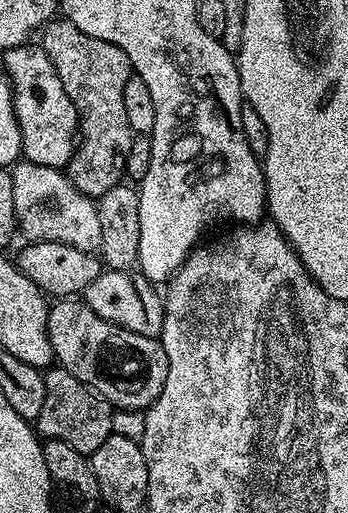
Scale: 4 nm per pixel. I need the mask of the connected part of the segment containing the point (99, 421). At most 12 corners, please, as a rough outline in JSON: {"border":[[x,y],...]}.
{"border":[[45,376],[42,440],[92,456],[115,408],[79,377]]}

